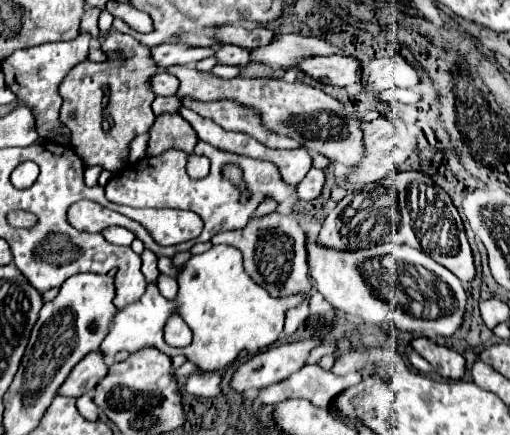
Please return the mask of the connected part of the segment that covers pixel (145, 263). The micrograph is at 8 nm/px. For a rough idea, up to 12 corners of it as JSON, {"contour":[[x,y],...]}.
{"contour":[[150,249],[142,253],[142,273],[148,281],[156,281],[156,255]]}

